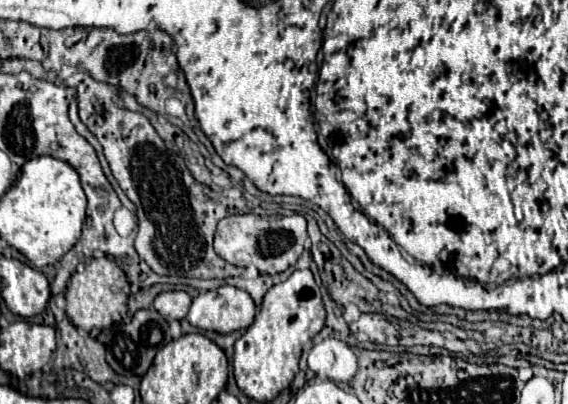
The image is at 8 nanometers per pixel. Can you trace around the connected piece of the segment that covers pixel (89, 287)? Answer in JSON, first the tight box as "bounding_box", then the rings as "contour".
{"bounding_box":[67,257,127,331],"contour":[[[101,257],[85,263],[79,271],[75,271],[67,285],[67,315],[75,327],[85,331],[105,329],[111,323],[120,323],[127,316],[127,277],[119,269],[119,265],[111,257]]]}

